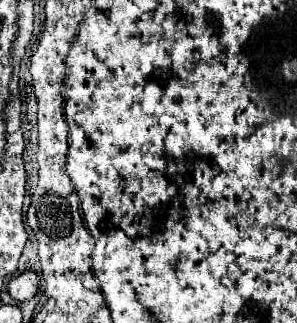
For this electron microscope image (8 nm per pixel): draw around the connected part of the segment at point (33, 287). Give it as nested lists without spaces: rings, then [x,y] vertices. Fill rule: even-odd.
[[[25,270],[19,276],[15,276],[9,286],[7,286],[9,294],[13,300],[17,302],[25,302],[29,298],[35,296],[35,292],[39,290],[39,276],[33,270]]]

